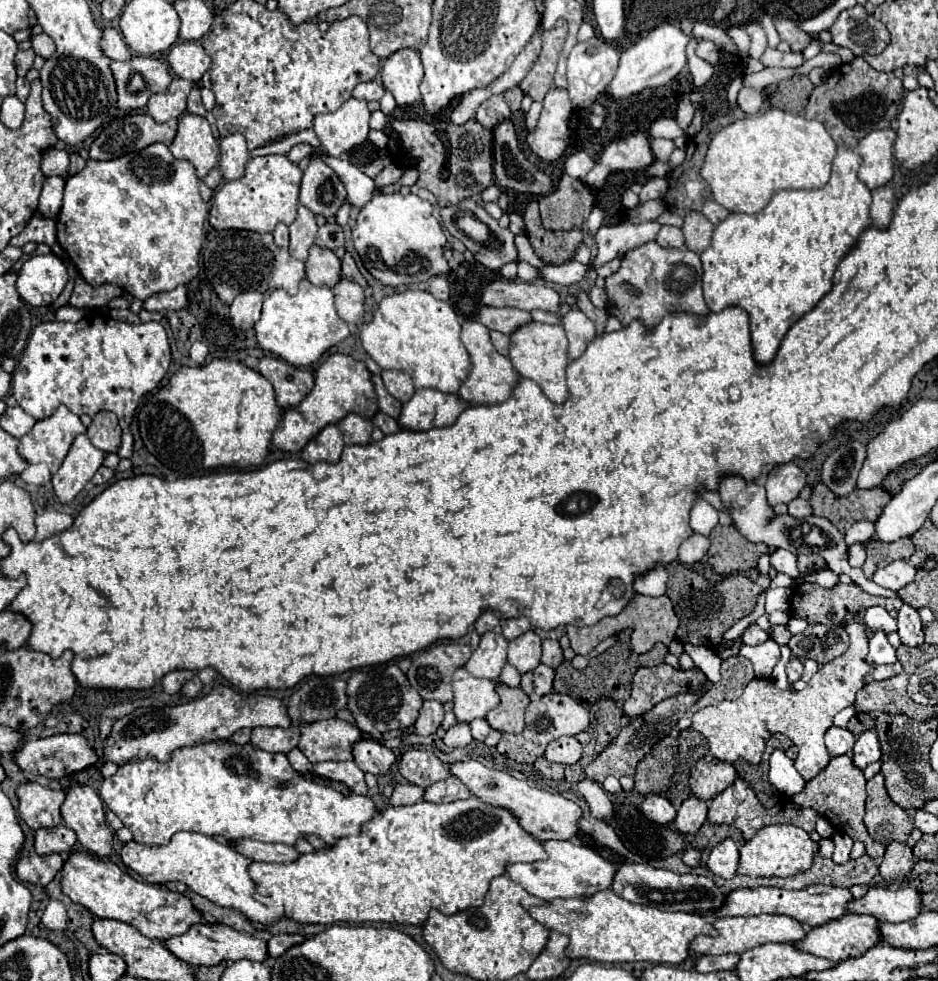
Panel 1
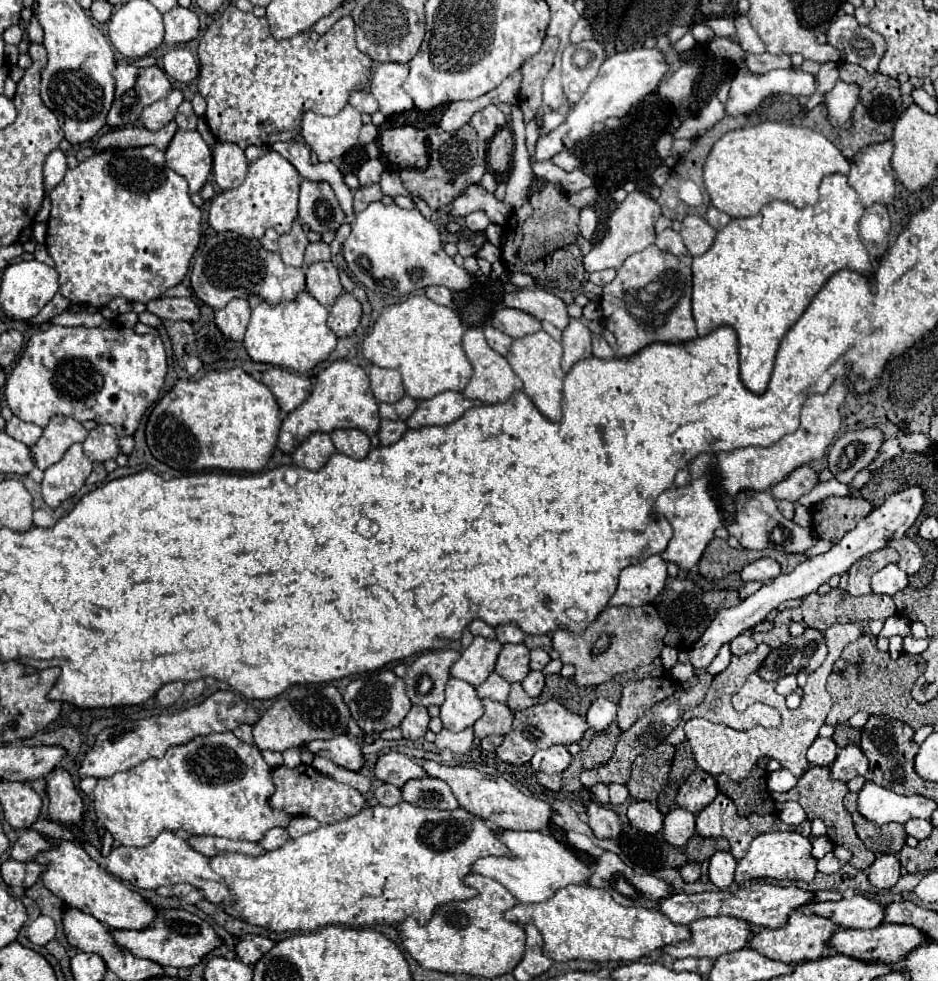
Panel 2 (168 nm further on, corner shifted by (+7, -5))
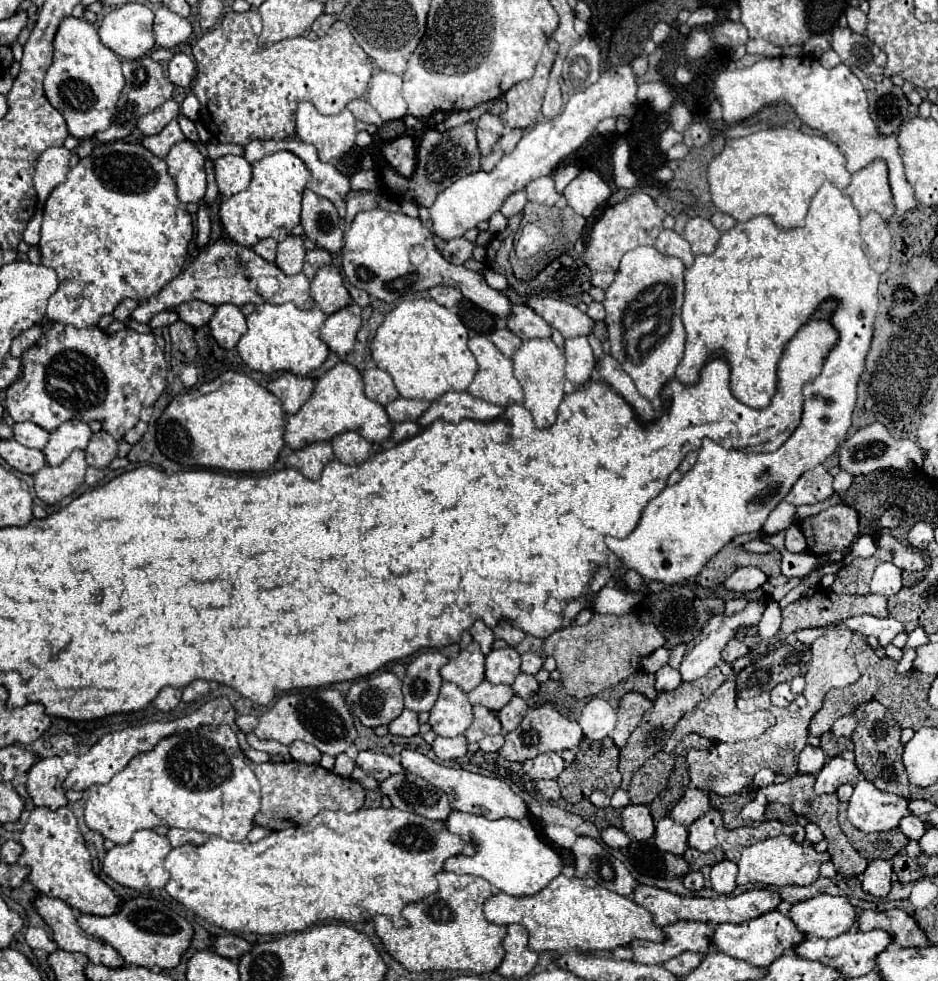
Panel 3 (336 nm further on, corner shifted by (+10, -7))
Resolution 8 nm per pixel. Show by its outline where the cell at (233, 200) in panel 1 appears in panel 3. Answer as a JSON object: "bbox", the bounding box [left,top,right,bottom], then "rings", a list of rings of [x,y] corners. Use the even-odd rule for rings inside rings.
{"bbox":[220,151,310,247],"rings":[[[278,151],[266,155],[252,167],[252,183],[246,191],[232,195],[220,205],[220,219],[228,237],[244,247],[252,247],[258,241],[272,237],[274,241],[284,241],[292,229],[300,223],[300,201],[310,181],[310,169],[300,157],[290,151]]]}

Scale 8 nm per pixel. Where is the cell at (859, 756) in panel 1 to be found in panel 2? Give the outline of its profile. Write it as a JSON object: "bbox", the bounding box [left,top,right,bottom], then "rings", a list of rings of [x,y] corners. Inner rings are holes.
{"bbox":[831,745,869,781],"rings":[[[847,745],[843,749],[839,749],[839,755],[835,759],[835,765],[831,767],[831,775],[833,779],[839,781],[849,781],[857,775],[865,775],[869,769],[869,759],[865,757],[863,749],[859,745]]]}

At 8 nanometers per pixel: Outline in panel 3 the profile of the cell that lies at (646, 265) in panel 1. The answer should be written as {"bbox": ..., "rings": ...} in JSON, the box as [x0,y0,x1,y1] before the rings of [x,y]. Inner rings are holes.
{"bbox":[606,247,686,399],"rings":[[[636,247],[624,253],[614,283],[606,289],[606,319],[610,355],[632,377],[636,389],[654,399],[674,377],[674,369],[684,355],[686,331],[680,319],[684,301],[684,263],[654,247]]]}

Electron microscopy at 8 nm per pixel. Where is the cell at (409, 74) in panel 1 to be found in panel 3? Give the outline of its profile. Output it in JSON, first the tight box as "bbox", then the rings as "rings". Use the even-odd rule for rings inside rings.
{"bbox":[368,71,406,121],"rings":[[[376,71],[368,85],[368,103],[380,113],[384,121],[406,117],[406,101],[402,97],[402,77]]]}

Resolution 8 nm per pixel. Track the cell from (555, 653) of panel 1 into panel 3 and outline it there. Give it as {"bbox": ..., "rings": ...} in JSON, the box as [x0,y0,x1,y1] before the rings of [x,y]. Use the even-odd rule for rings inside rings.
{"bbox":[520,653,542,675],"rings":[[[524,653],[522,655],[522,667],[520,667],[522,673],[534,675],[540,669],[542,669],[542,657],[540,655],[534,655],[534,653]]]}

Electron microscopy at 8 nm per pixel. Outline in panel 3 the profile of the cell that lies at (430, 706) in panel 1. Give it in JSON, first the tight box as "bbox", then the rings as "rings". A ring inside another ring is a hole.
{"bbox":[388,709,418,737],"rings":[[[404,709],[390,725],[388,725],[388,731],[392,735],[402,735],[402,737],[412,737],[418,733],[418,715],[412,713],[410,709]]]}

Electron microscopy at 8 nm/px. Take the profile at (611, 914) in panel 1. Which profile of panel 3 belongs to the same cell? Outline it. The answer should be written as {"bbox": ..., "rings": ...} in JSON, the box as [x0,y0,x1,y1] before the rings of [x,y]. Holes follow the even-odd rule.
{"bbox":[484,877,664,951],"rings":[[[554,877],[542,891],[528,897],[512,897],[508,893],[490,895],[484,901],[484,917],[490,923],[520,923],[528,929],[528,947],[532,951],[612,951],[634,939],[664,941],[660,927],[652,925],[652,915],[636,905],[630,897],[618,895],[594,879]]]}

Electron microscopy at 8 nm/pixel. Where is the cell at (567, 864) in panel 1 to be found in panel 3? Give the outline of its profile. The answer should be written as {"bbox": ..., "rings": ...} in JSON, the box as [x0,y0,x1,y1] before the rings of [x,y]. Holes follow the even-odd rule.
{"bbox":[444,809,562,897],"rings":[[[452,809],[448,819],[444,821],[446,829],[454,835],[458,835],[462,841],[474,845],[476,853],[472,857],[466,855],[454,855],[444,861],[444,871],[452,871],[458,875],[476,875],[486,879],[492,887],[516,895],[516,897],[526,897],[532,893],[538,893],[552,881],[552,877],[560,875],[562,871],[562,861],[558,857],[558,852],[551,845],[546,845],[540,840],[539,834],[530,827],[528,821],[518,821],[518,819],[486,819],[484,815],[474,815],[474,813],[462,813]]]}

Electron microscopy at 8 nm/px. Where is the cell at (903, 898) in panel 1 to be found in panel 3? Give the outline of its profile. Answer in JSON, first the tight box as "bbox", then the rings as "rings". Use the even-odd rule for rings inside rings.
{"bbox":[788,893,856,939],"rings":[[[826,893],[794,903],[788,911],[788,917],[806,937],[820,939],[838,937],[850,931],[850,927],[856,923],[856,911],[848,899]]]}

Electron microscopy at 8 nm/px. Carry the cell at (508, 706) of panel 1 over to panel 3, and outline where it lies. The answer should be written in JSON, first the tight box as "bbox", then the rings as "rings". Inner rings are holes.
{"bbox":[466,705,502,743],"rings":[[[476,705],[474,707],[474,721],[466,731],[466,739],[468,739],[468,743],[474,743],[474,741],[484,739],[486,735],[500,733],[500,729],[502,727],[500,727],[498,717],[490,709],[484,709],[482,705]]]}

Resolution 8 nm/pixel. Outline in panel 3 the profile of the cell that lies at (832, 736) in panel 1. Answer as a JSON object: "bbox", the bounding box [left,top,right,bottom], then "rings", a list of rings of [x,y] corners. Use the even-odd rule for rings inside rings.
{"bbox":[798,745,826,775],"rings":[[[806,745],[798,757],[798,773],[808,773],[808,775],[816,775],[826,763],[824,751],[820,747],[812,747]]]}

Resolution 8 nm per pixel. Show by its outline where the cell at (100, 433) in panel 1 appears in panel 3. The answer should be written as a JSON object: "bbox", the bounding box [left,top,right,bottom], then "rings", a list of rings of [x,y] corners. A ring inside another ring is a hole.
{"bbox":[86,431,118,469],"rings":[[[100,431],[92,435],[92,441],[86,449],[86,463],[90,467],[104,469],[110,465],[112,459],[116,459],[116,453],[118,453],[118,443],[114,441],[114,437],[106,431]]]}

